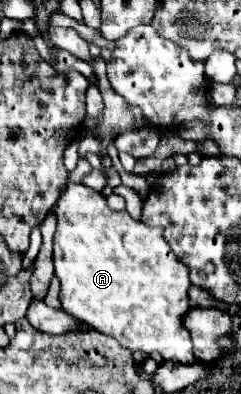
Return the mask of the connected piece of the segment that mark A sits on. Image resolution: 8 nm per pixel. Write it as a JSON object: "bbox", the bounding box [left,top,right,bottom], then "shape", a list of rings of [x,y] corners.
{"bbox":[54,182,198,364],"shape":[[[74,182],[66,186],[54,206],[54,212],[58,214],[58,226],[54,234],[54,272],[60,278],[62,308],[68,314],[84,320],[90,328],[116,338],[132,352],[156,352],[164,360],[176,360],[184,364],[198,362],[190,346],[190,332],[184,328],[184,318],[190,312],[190,270],[172,252],[164,238],[164,230],[146,226],[140,220],[132,220],[126,210],[110,210],[106,198],[100,192],[90,194],[88,186]]]}

